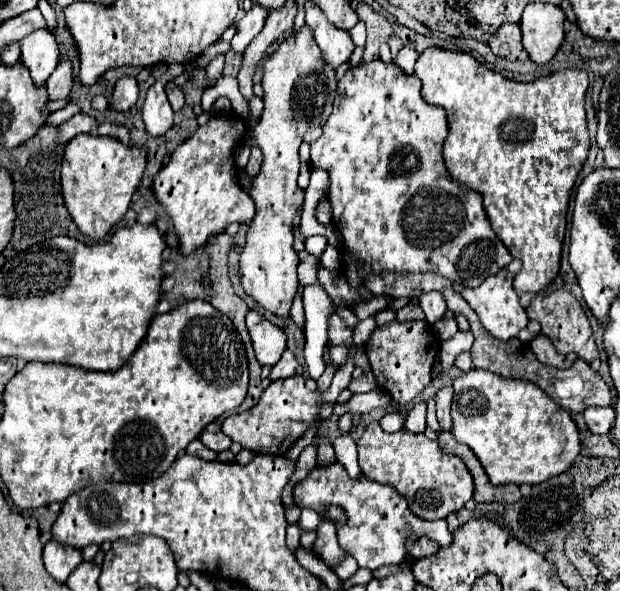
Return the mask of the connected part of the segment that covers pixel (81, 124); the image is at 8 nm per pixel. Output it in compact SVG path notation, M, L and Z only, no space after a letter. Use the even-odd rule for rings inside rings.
M78 113L70 118L68 122L64 122L64 124L58 126L58 132L60 132L58 142L60 144L66 144L68 140L72 140L74 136L80 133L92 132L96 126L98 126L98 122L92 116ZM90 124L94 124L94 126L90 126Z

